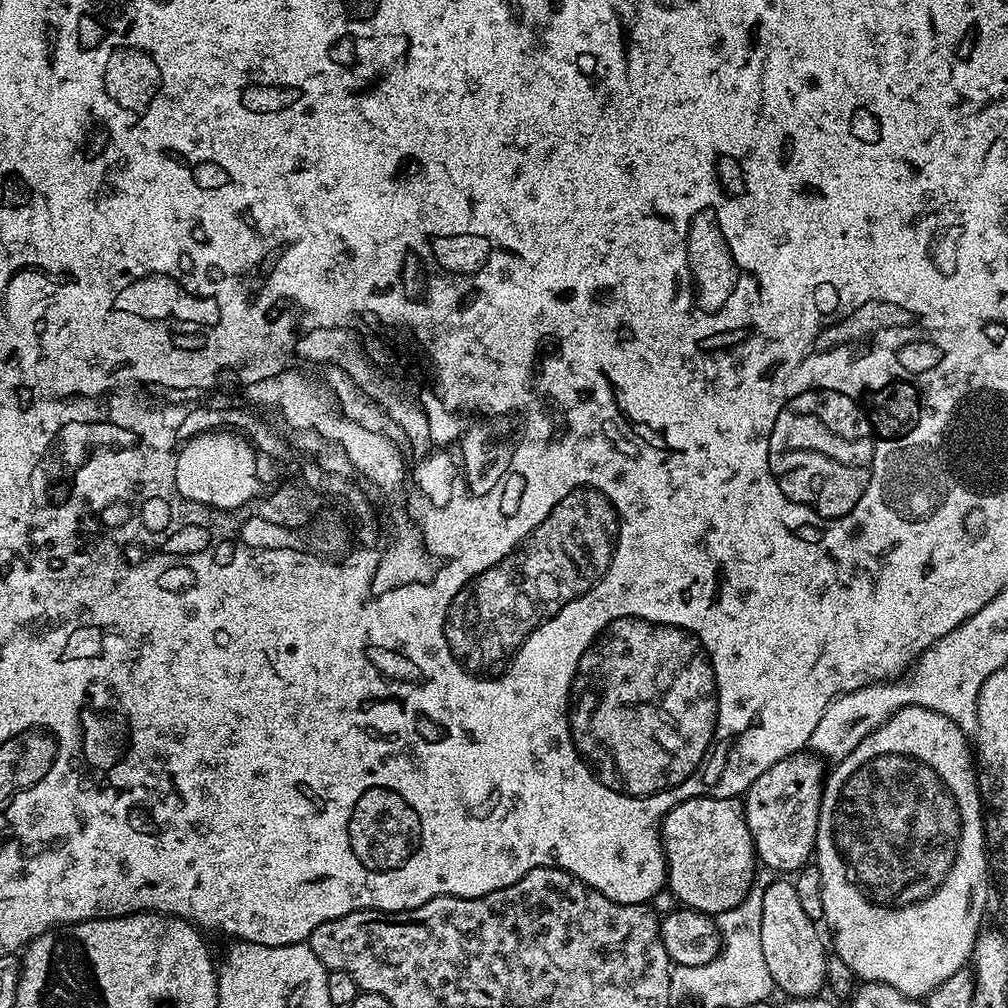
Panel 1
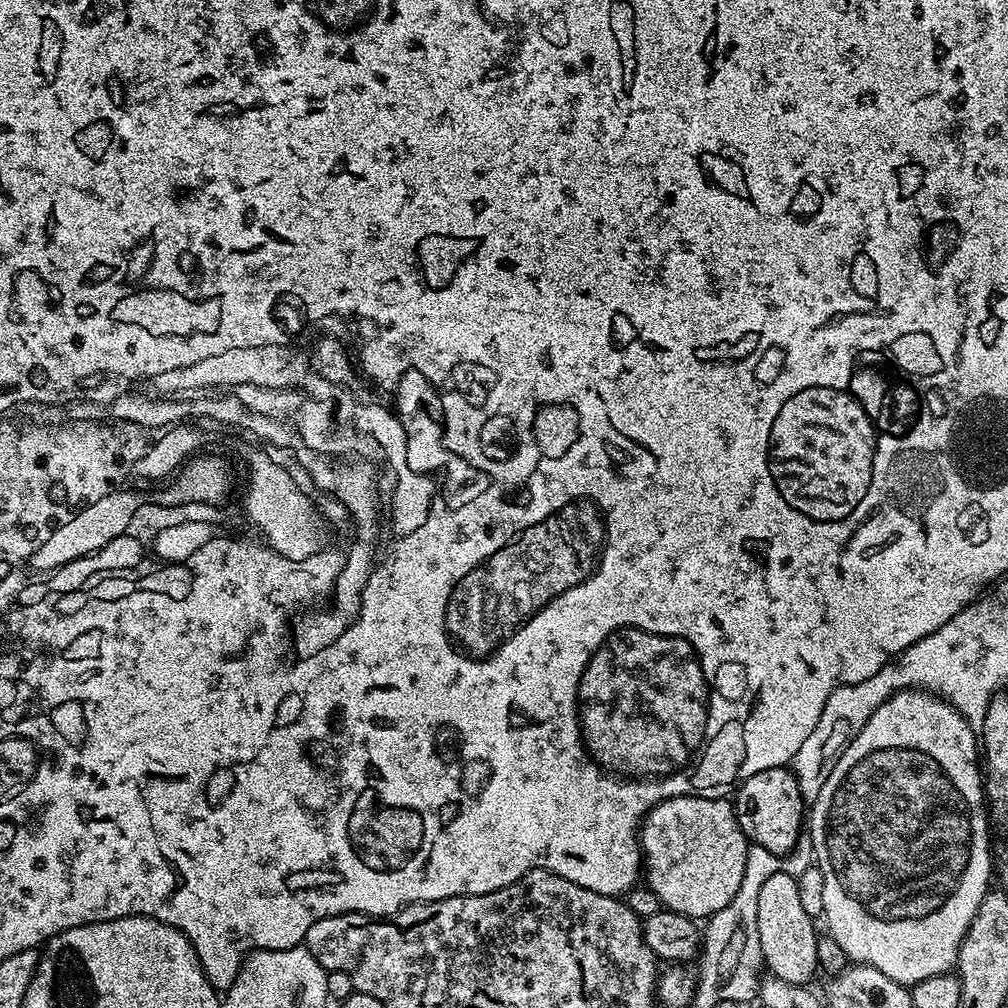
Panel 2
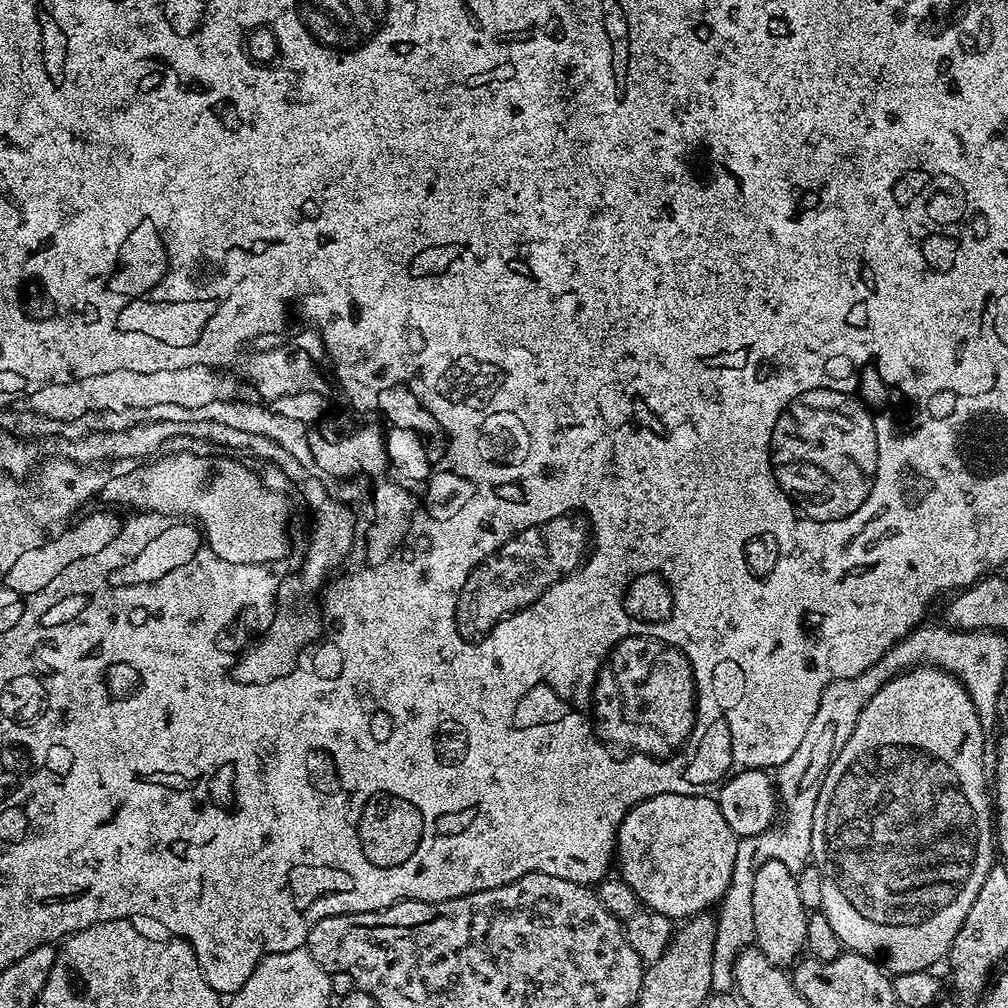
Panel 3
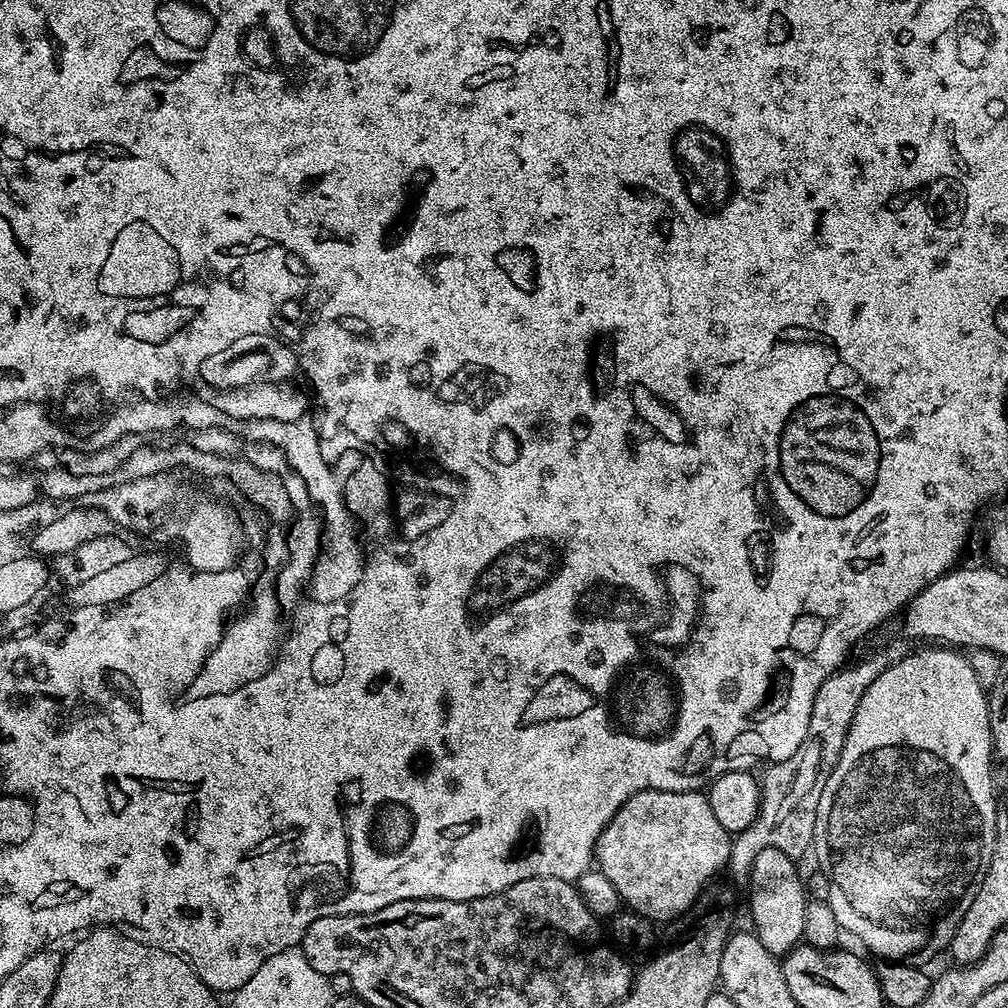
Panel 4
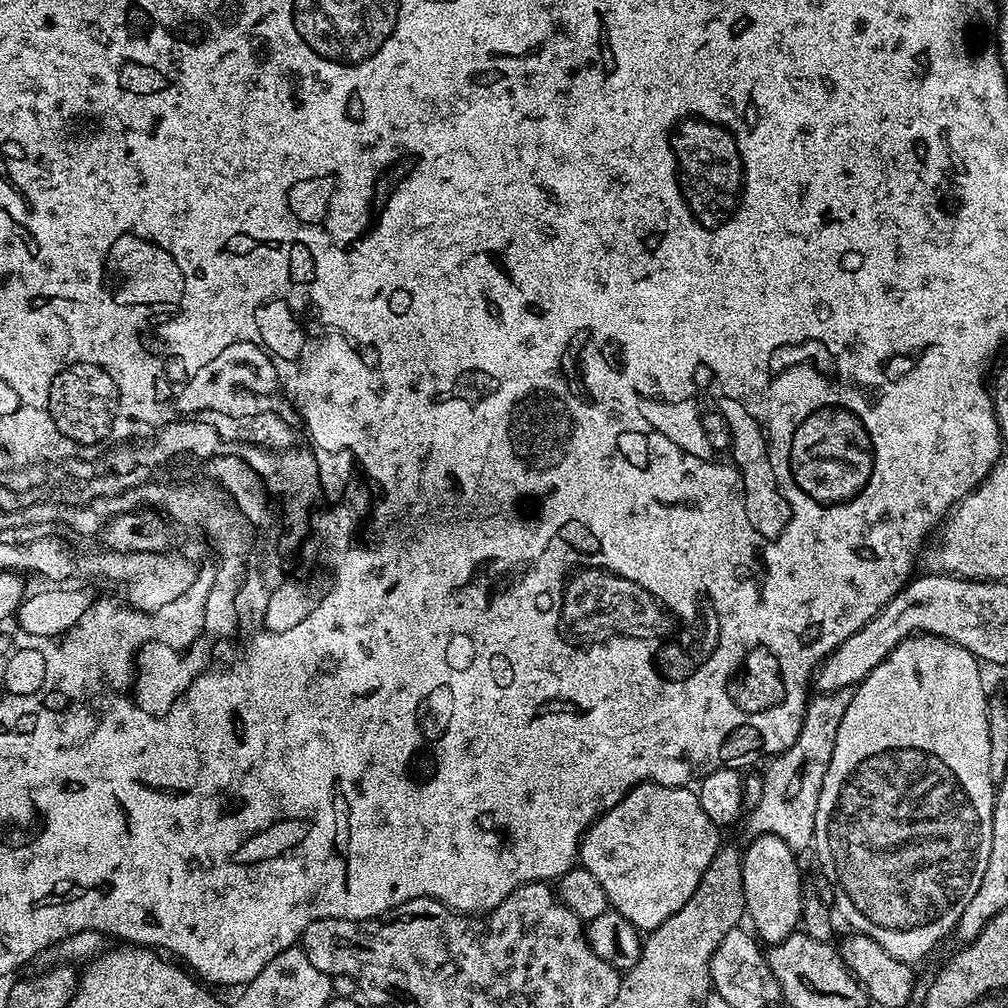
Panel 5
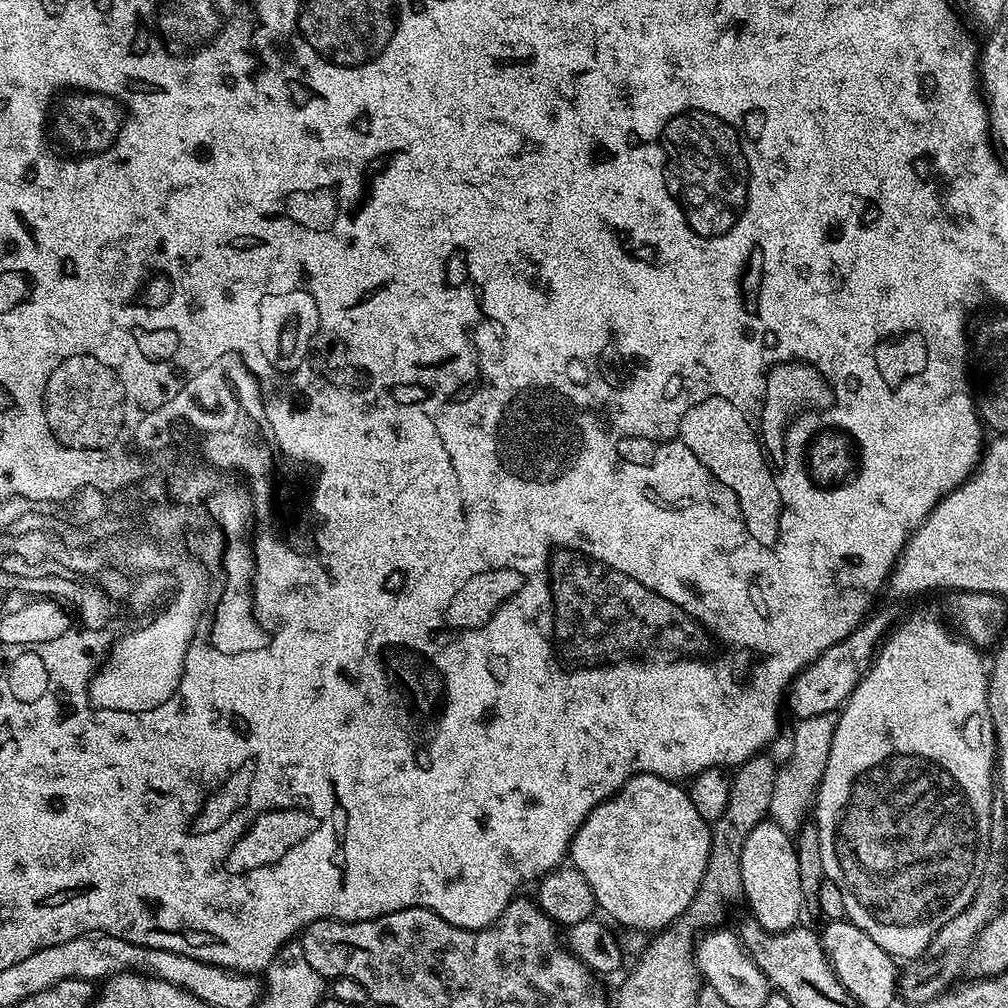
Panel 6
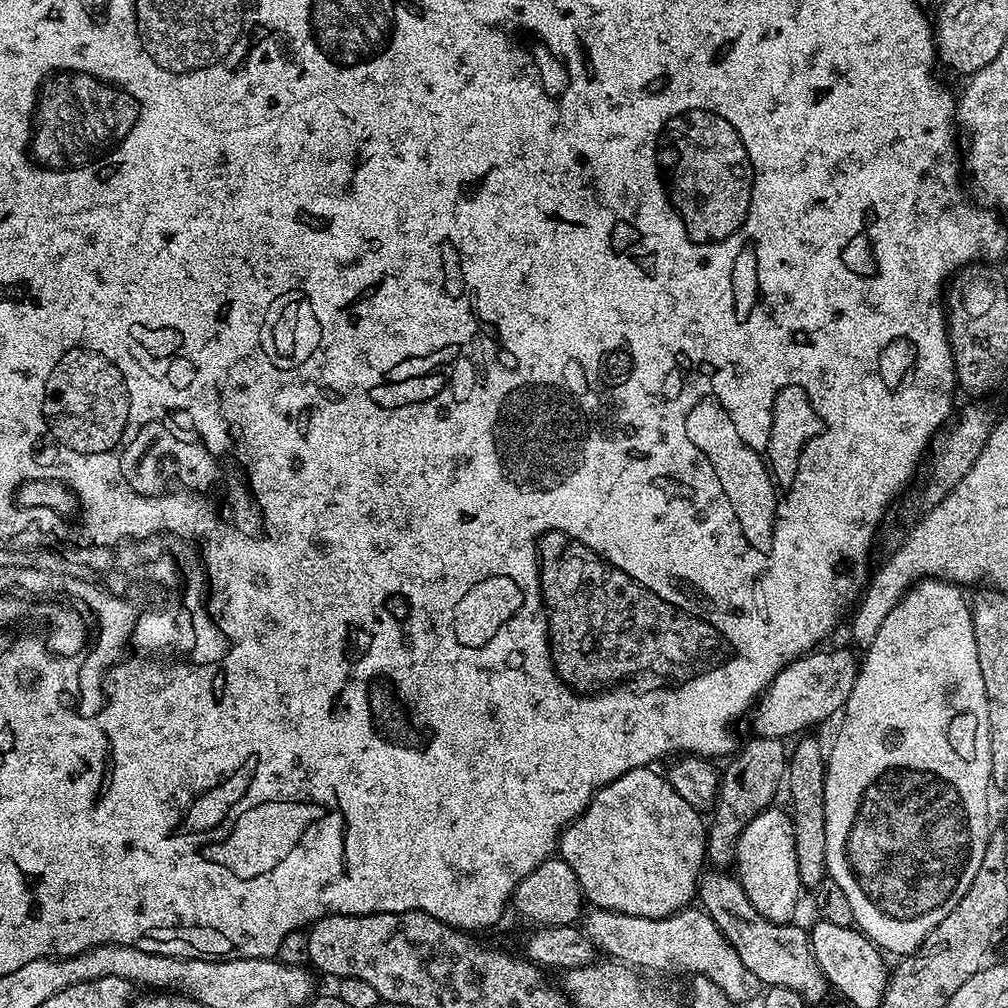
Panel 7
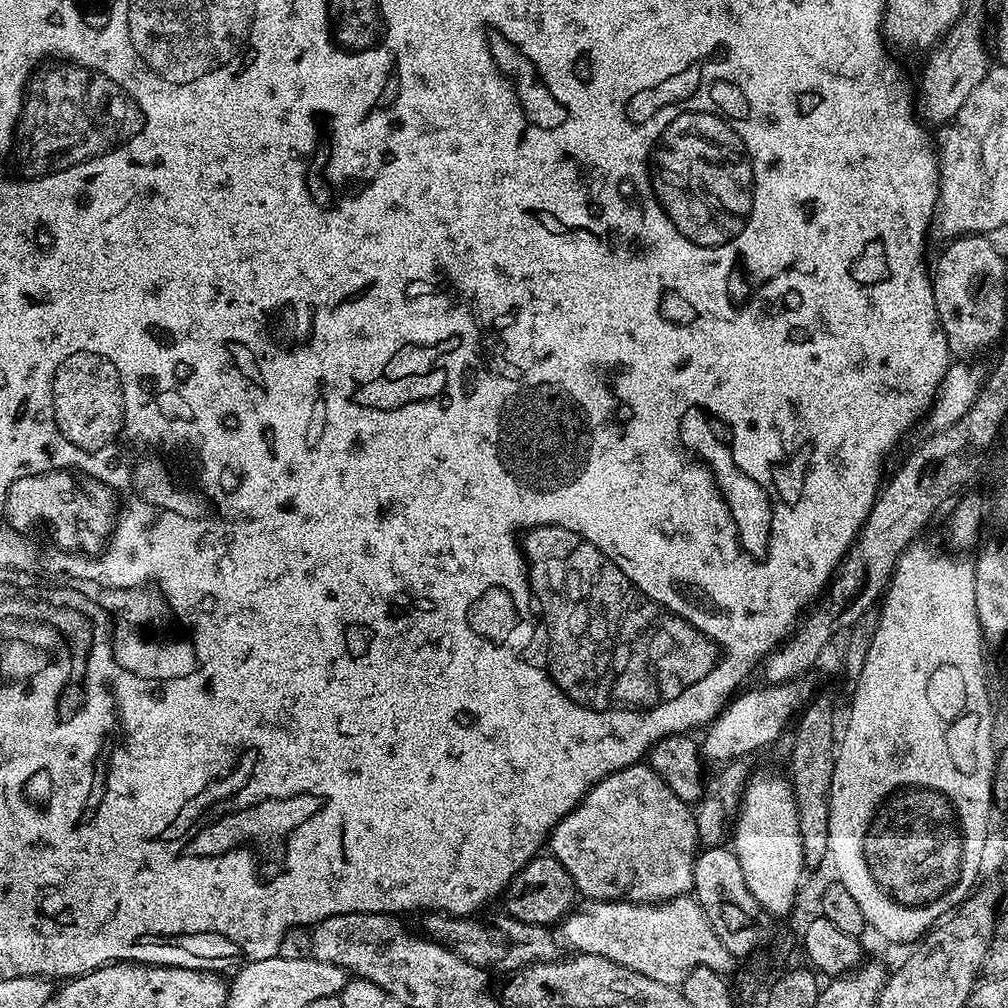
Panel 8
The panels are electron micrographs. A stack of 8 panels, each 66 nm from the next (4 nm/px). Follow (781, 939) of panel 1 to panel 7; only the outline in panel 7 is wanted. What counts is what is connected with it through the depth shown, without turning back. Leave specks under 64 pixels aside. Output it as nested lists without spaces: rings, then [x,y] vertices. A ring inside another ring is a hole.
[[[779,806],[766,808],[752,819],[746,830],[742,830],[734,868],[744,893],[758,914],[773,920],[775,924],[787,924],[795,917],[792,915],[800,904],[802,889],[798,878],[796,830],[791,815],[785,809],[783,812]]]

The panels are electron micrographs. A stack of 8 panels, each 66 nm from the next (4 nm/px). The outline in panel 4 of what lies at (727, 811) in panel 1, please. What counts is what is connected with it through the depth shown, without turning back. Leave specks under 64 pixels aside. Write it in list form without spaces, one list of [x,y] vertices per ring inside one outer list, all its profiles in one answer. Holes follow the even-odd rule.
[[[642,790],[634,794],[614,814],[614,818],[602,830],[596,843],[595,867],[618,890],[621,901],[638,916],[653,922],[679,918],[700,899],[720,871],[729,867],[732,836],[714,818],[710,802],[703,791],[663,792]]]

